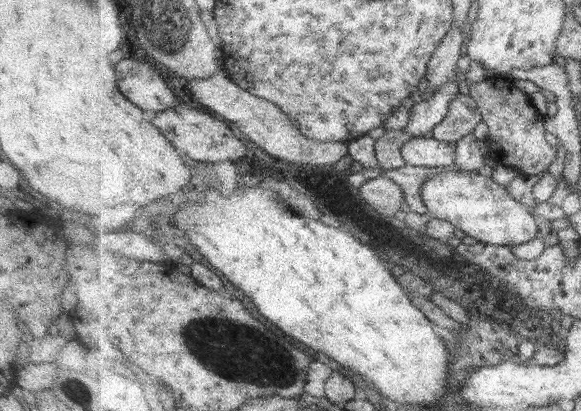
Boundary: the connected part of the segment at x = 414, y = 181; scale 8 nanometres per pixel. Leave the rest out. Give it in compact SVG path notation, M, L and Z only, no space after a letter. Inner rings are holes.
M455 163L451 167L448 167L448 169L442 167L418 167L406 164L404 167L399 167L398 169L390 171L382 170L380 175L391 179L401 187L401 191L403 191L405 197L405 206L408 210L430 216L430 211L427 205L424 205L421 192L424 182L431 175L436 175L447 170L460 171Z

